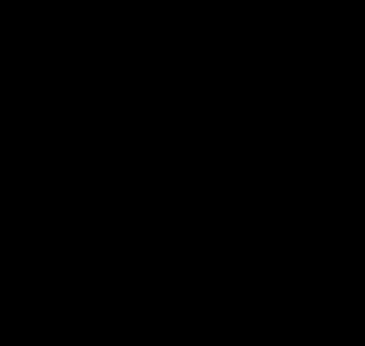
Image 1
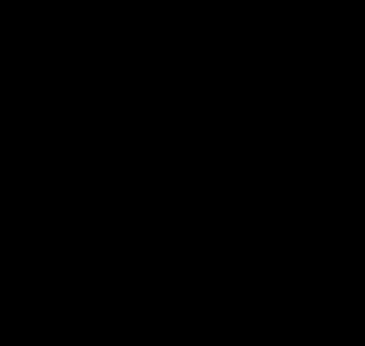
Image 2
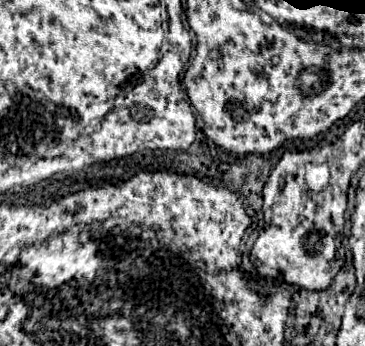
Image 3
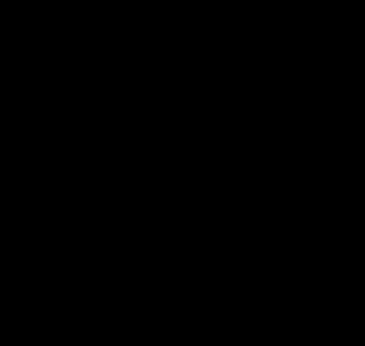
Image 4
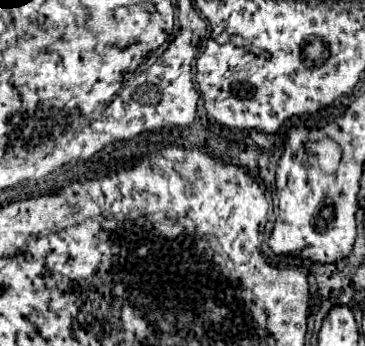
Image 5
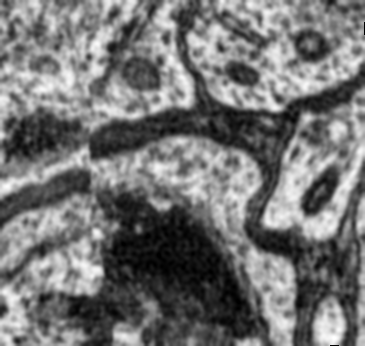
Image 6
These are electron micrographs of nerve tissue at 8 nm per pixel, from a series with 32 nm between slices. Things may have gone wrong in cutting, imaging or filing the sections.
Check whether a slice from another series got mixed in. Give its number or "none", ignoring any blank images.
none

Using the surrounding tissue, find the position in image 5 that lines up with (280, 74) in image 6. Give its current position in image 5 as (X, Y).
(280, 86)

